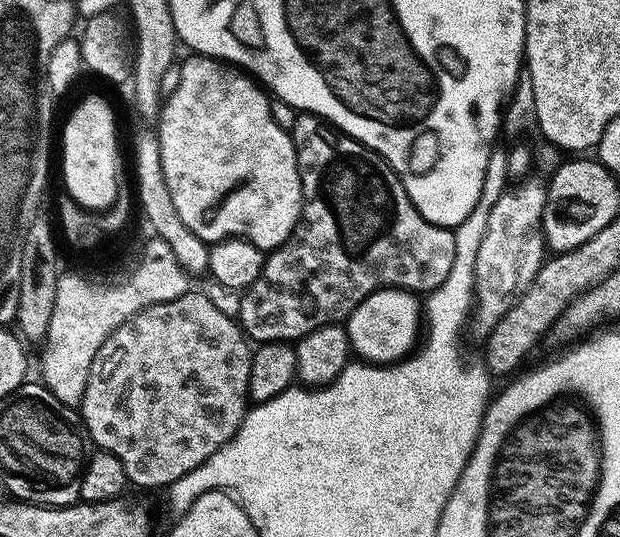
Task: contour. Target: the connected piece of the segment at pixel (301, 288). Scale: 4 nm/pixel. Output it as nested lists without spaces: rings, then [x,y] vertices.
[[[307,113],[297,114],[296,124],[290,134],[292,142],[296,144],[296,164],[300,170],[300,188],[304,194],[304,202],[300,219],[296,223],[296,228],[290,233],[290,237],[281,247],[275,248],[265,258],[264,268],[258,281],[254,281],[254,285],[250,285],[239,296],[241,299],[238,322],[244,328],[244,334],[248,336],[249,340],[255,341],[257,344],[295,344],[302,337],[306,337],[318,329],[343,324],[350,317],[350,313],[354,313],[356,306],[362,301],[366,301],[366,297],[370,297],[370,293],[381,291],[387,287],[398,287],[413,293],[421,293],[420,291],[431,293],[444,284],[446,277],[450,277],[450,271],[454,269],[458,246],[457,232],[434,225],[430,221],[426,221],[426,217],[422,217],[422,213],[418,213],[418,209],[412,204],[412,199],[406,193],[403,181],[396,176],[396,170],[378,152],[359,143],[357,139],[351,139],[343,131],[338,131],[335,127],[325,123],[323,119]]]

